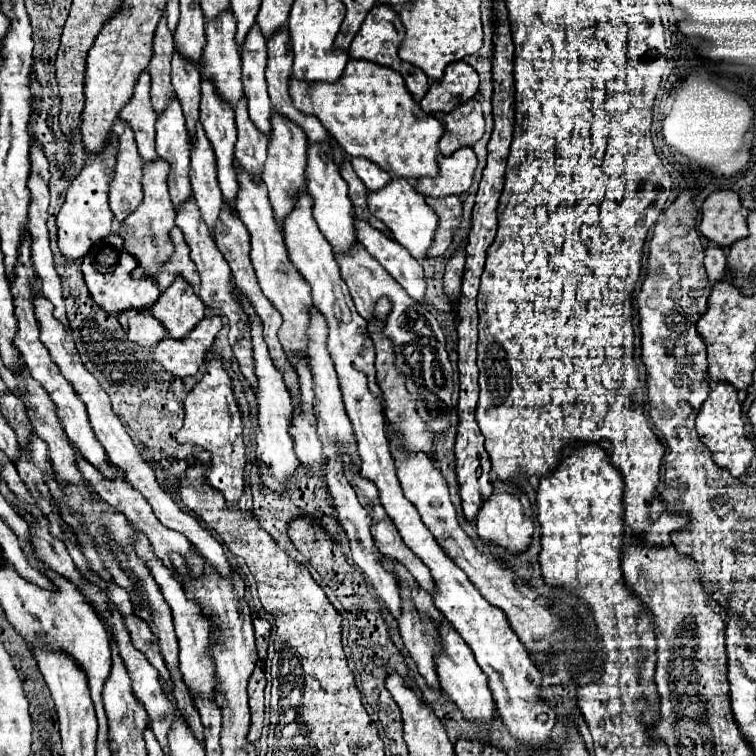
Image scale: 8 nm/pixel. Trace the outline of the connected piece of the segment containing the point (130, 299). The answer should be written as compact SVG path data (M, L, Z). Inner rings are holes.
M115 235L105 237L105 241L101 241L101 245L97 245L97 249L93 249L93 253L87 253L85 255L85 261L81 265L81 271L85 275L85 283L89 287L89 293L91 293L93 303L99 305L101 309L105 309L107 315L119 315L119 313L129 311L129 309L149 311L155 305L155 301L159 299L159 289L157 289L157 285L153 281L135 281L135 279L129 277L129 273L133 269L135 269L133 257L129 257L129 253L125 253L123 243L121 243L121 237L115 237ZM103 247L111 247L111 249L115 249L119 253L117 265L113 267L111 273L99 273L99 269L97 269L97 253Z

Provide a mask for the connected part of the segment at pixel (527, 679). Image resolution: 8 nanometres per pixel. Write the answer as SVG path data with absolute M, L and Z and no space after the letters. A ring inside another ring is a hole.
M301 197L301 205L289 213L289 221L285 221L283 237L291 255L293 265L303 273L305 281L311 285L313 303L321 311L321 315L327 321L329 327L329 341L327 349L335 363L335 371L339 377L339 385L343 391L343 403L345 411L353 423L353 433L357 441L357 451L361 457L361 475L369 477L379 489L381 505L385 507L387 515L397 525L405 545L431 569L431 575L437 583L437 591L433 593L435 607L445 615L445 619L457 629L457 633L467 641L467 645L473 649L475 659L479 667L489 677L489 689L493 693L497 713L507 727L507 731L521 741L523 745L539 751L543 745L549 743L551 731L557 721L555 709L545 701L541 693L541 671L537 669L537 663L517 637L517 633L511 629L505 613L485 601L481 593L473 587L469 577L457 569L455 561L445 555L441 545L437 545L435 537L429 533L425 523L421 521L415 505L411 505L409 499L405 499L399 479L395 475L393 457L389 453L389 443L385 435L385 415L383 415L383 401L381 401L381 387L377 385L375 375L375 343L369 337L367 321L357 313L355 303L349 295L349 289L345 281L341 279L339 265L335 261L333 249L329 241L319 231L313 215L311 215L313 201L307 197Z

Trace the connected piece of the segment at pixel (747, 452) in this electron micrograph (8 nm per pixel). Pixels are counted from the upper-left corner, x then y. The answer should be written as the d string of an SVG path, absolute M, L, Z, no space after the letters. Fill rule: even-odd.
M719 381L711 389L707 401L699 409L699 415L697 415L695 425L697 425L697 433L699 433L701 441L713 453L715 463L719 467L727 467L733 473L733 477L741 477L747 471L747 467L751 463L751 457L755 455L755 443L745 433L741 403L737 399L737 389L731 383Z

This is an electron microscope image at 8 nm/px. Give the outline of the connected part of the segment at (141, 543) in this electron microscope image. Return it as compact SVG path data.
M135 529L135 539L133 541L135 541L137 553L141 553L145 557L153 579L161 587L161 593L163 593L165 601L169 603L169 607L173 611L175 633L177 633L177 641L179 641L179 669L185 677L185 683L189 685L189 691L191 693L215 693L217 683L215 683L215 675L213 675L213 663L211 663L211 657L207 657L209 625L205 623L205 619L201 619L199 605L193 599L185 597L185 591L181 589L179 581L173 577L173 573L169 573L169 569L165 569L165 565L161 565L161 561L153 561L153 551L149 549L149 541L141 531Z

